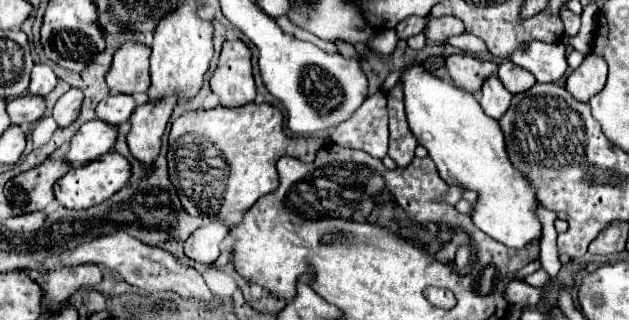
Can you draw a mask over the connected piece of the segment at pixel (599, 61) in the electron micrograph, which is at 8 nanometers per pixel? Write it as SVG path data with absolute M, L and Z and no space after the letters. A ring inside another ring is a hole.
M590 53L584 57L582 65L572 71L566 79L566 89L582 103L588 103L588 99L592 95L596 95L604 83L606 83L606 73L608 73L608 65L604 61L604 57Z

